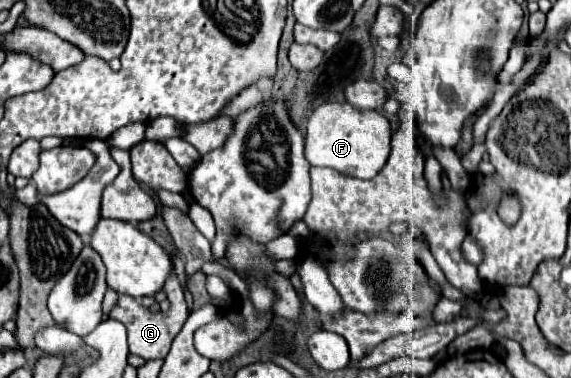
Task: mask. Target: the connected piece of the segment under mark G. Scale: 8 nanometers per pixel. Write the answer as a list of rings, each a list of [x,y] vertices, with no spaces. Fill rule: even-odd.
[[[176,275],[166,281],[166,293],[168,293],[168,301],[170,301],[168,313],[162,313],[162,311],[160,313],[150,313],[144,305],[140,305],[138,299],[128,297],[128,295],[120,295],[116,307],[110,313],[112,319],[126,325],[130,353],[134,353],[142,359],[164,359],[170,351],[172,339],[178,335],[184,321],[188,319],[188,305],[184,301],[184,293],[182,293],[182,287],[180,287],[180,281],[178,281]]]

